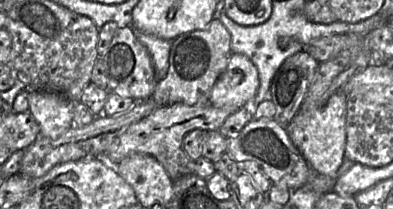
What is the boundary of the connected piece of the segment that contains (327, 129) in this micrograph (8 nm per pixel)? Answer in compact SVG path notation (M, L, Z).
M342 91L334 93L321 108L314 111L300 111L285 129L311 169L337 178L345 160L346 145L346 95Z

